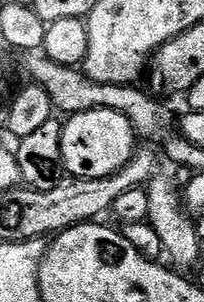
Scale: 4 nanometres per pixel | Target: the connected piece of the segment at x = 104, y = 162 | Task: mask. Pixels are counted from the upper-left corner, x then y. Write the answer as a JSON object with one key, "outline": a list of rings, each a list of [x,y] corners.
{"outline":[[[96,109],[72,114],[62,124],[63,163],[66,174],[76,179],[103,179],[126,165],[139,148],[139,138],[133,124],[119,111]]]}

